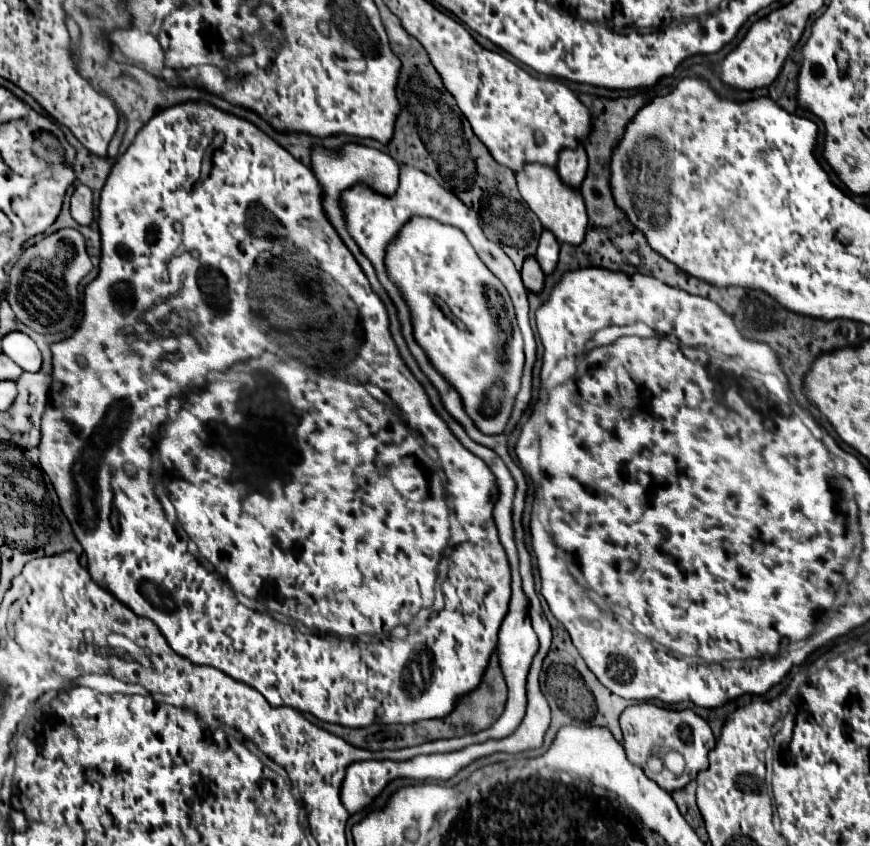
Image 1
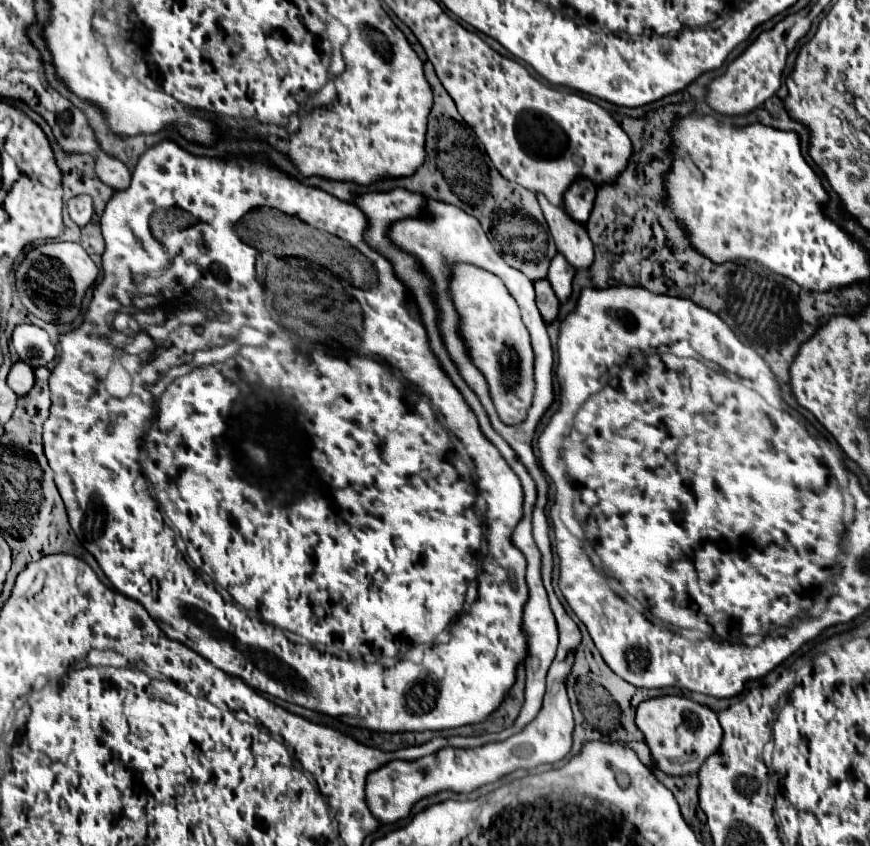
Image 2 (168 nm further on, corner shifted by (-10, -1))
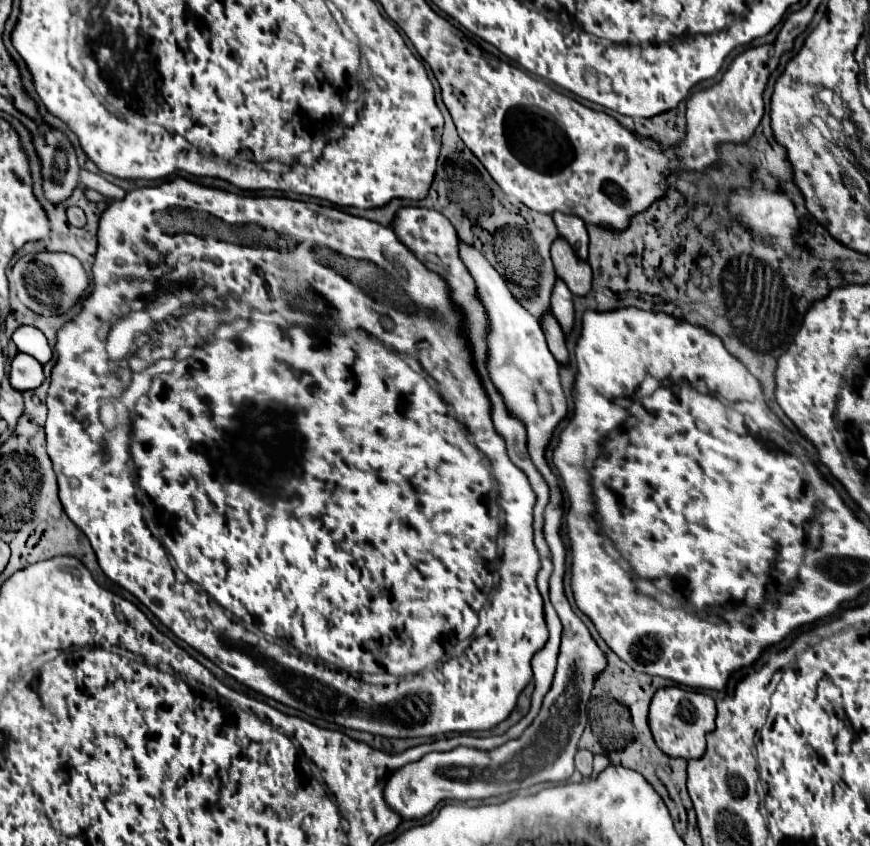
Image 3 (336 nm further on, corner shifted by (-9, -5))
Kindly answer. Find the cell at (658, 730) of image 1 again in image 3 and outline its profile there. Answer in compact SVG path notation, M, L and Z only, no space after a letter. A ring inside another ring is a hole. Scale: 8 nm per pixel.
M663 687L653 695L649 711L649 727L655 743L669 757L693 759L705 753L705 735L715 727L715 701L703 691L681 687Z

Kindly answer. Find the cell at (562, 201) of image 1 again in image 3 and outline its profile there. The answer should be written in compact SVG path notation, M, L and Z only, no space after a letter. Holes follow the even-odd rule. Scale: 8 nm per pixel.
M557 239L553 243L551 259L555 265L557 277L565 281L565 285L569 287L569 291L573 295L585 297L591 291L591 275L593 273L591 273L589 263L583 259L577 259L577 255L573 255L573 249L563 239Z

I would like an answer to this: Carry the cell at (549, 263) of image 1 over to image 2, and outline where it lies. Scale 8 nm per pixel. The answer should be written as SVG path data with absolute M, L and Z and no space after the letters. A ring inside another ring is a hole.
M558 253L548 269L548 281L554 289L554 293L558 295L560 301L566 301L570 291L572 291L572 277L574 277L576 269Z

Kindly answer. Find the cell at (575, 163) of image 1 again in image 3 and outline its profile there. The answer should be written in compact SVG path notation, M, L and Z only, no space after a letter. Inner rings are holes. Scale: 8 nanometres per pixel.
M553 213L553 221L557 225L559 237L565 239L573 247L579 259L587 261L589 237L587 237L585 223L581 223L581 219L577 219L575 215L565 215L565 213Z

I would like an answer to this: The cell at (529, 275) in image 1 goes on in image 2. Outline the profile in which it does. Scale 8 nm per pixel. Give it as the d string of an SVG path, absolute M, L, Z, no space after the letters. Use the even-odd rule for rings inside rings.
M536 279L534 283L534 289L536 289L536 303L538 303L538 309L544 317L546 323L550 323L556 315L558 315L558 297L552 289L552 285L548 283L548 279Z

